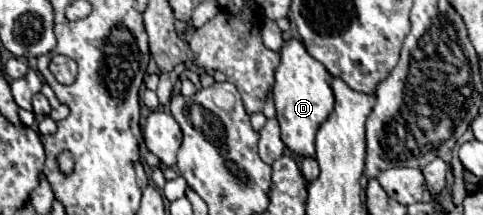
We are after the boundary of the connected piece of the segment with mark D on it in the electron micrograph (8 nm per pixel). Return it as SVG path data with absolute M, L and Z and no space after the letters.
M290 38L282 46L282 62L276 68L276 84L272 88L276 118L282 128L282 142L300 156L314 156L314 140L320 124L334 110L334 94L330 88L332 76L322 62L312 58L304 44L296 38Z

